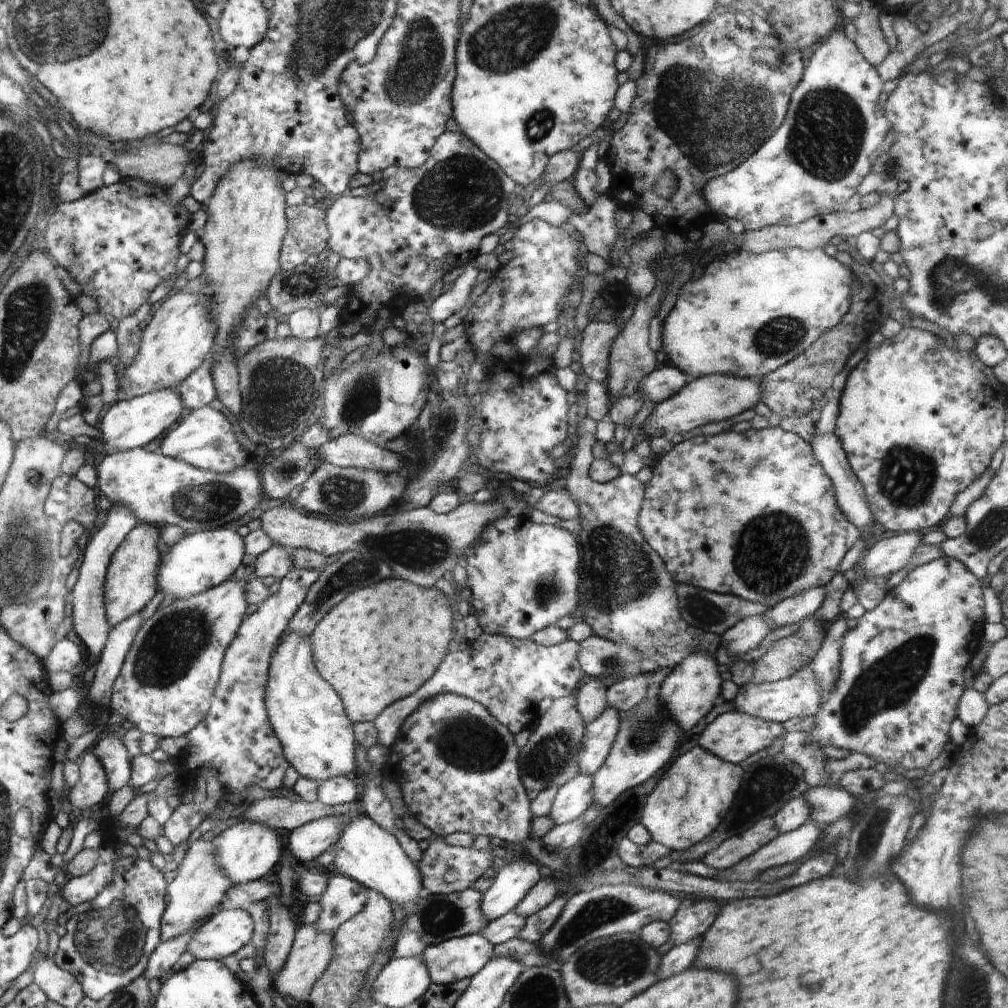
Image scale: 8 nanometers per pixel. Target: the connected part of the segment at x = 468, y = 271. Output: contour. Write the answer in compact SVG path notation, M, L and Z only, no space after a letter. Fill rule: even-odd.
M470 260L465 265L465 271L455 280L454 286L438 296L436 300L431 300L427 306L428 320L432 324L444 323L450 316L454 315L463 307L470 307L470 296L475 289L476 280L479 275L478 268L474 266L474 260Z

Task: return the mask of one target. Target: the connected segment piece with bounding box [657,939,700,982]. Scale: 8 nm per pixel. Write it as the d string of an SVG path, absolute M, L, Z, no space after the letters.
M700 939L688 941L686 944L674 945L662 958L657 968L657 982L676 976L690 968L696 958Z

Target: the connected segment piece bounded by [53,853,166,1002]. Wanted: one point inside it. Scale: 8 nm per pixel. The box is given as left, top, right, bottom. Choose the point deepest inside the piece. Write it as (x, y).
(125, 919)

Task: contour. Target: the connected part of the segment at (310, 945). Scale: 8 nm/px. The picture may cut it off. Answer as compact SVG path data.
M317 922L313 924L299 924L295 933L294 943L284 966L278 970L278 974L273 974L274 990L284 998L292 998L300 1004L307 1003L308 996L312 992L314 984L322 977L324 970L330 966L332 956L336 954L336 938L334 932L322 932Z

